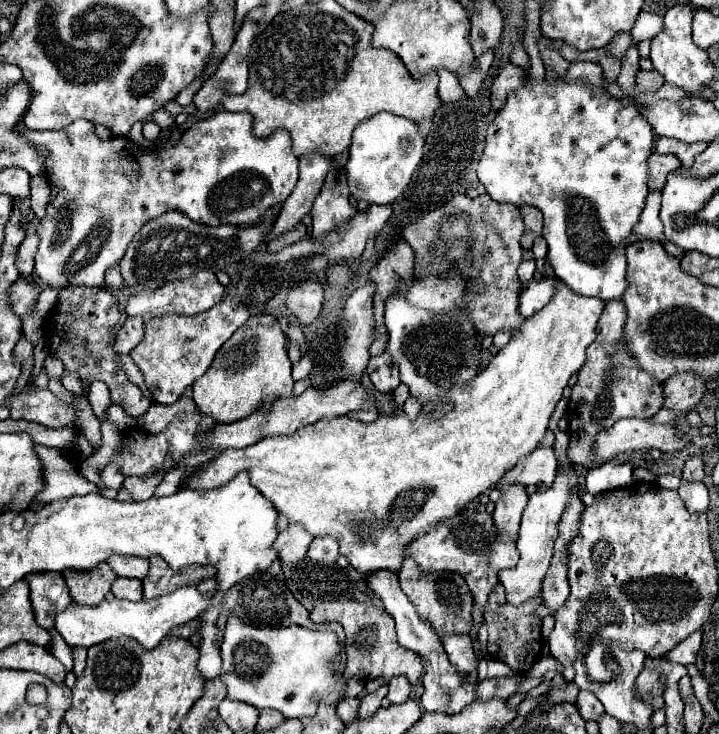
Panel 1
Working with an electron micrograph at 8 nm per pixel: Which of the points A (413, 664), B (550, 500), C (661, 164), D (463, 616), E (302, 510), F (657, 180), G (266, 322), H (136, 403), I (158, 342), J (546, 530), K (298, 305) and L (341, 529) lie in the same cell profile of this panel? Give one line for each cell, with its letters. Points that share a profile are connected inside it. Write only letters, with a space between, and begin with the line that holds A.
A
B J
C F
D
E L
G
H
I
K

